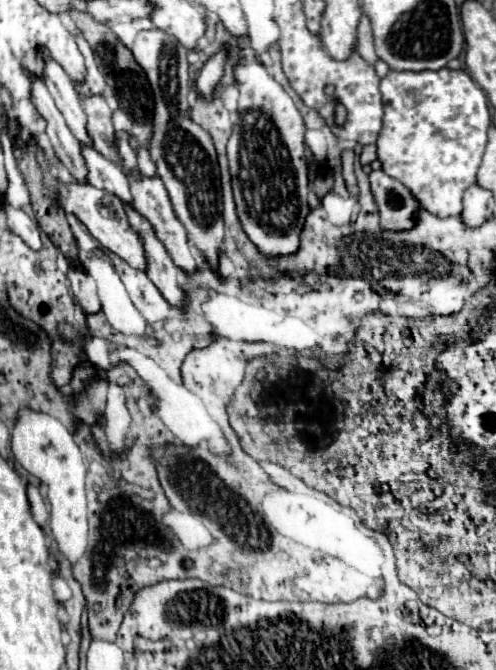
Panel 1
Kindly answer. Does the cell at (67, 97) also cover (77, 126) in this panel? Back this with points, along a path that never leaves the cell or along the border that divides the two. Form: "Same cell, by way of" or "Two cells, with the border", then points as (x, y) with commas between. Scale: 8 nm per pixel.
Same cell, by way of (70, 115)

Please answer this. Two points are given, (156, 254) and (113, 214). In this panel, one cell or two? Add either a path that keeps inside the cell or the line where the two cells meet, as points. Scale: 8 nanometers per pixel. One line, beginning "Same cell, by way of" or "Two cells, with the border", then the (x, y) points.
Two cells, with the border (124, 205), (131, 226), (142, 238), (146, 254), (146, 271)

